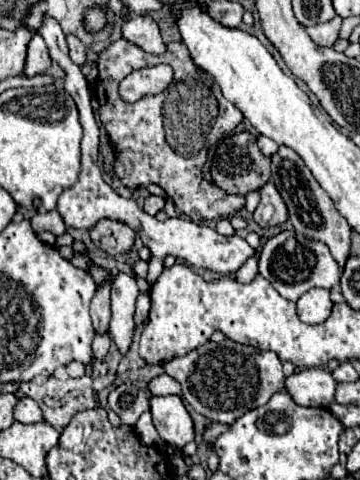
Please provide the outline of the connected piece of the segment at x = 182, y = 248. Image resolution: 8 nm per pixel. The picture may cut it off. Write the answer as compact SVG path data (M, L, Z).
M47 16L45 24L41 26L39 34L45 38L47 46L49 46L49 54L51 58L61 66L61 70L65 72L65 90L71 94L71 98L77 104L79 116L81 116L81 126L83 126L83 142L81 142L81 174L79 180L67 188L59 200L57 200L57 212L61 214L63 222L67 228L85 228L91 230L101 218L109 218L109 220L117 220L123 222L127 226L131 226L143 240L143 244L151 250L151 262L149 262L149 274L147 274L147 282L153 286L159 278L159 274L163 272L163 258L165 256L175 256L179 260L183 260L189 266L197 266L197 268L209 268L213 272L219 274L235 274L253 254L255 250L241 238L241 236L221 236L217 234L215 228L207 226L207 224L195 224L191 220L183 220L183 218L167 218L165 222L159 222L155 216L147 214L145 210L141 210L137 206L137 202L133 198L121 198L117 192L111 190L111 186L107 186L101 178L99 166L97 166L97 146L99 146L99 126L95 122L91 104L89 104L89 88L87 88L87 78L83 76L81 68L75 66L75 62L71 62L69 58L69 50L67 50L67 42L65 42L65 34L59 26L59 22L51 16Z

